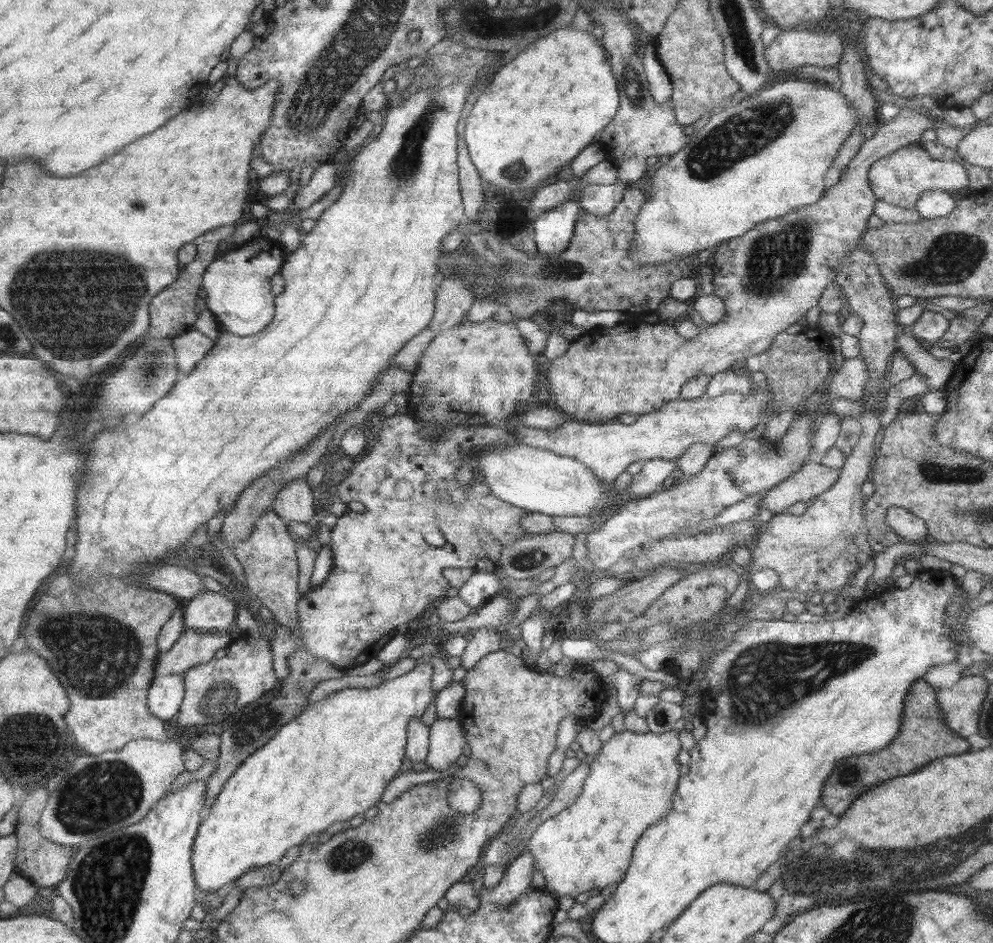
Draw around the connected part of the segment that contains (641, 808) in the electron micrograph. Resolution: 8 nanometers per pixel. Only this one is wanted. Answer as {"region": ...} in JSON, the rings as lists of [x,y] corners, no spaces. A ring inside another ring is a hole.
{"region":[[[625,730],[615,733],[603,744],[598,755],[589,758],[590,771],[578,799],[540,824],[528,842],[527,850],[536,860],[535,870],[544,876],[545,890],[556,894],[556,897],[567,896],[575,899],[593,887],[613,888],[624,878],[636,841],[672,807],[680,778],[679,764],[676,762],[680,750],[679,736],[671,731],[660,734],[648,731],[646,734],[640,734]]]}

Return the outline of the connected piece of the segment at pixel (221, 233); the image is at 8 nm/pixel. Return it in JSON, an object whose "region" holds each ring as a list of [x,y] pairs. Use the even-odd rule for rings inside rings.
{"region":[[[234,225],[221,227],[214,231],[207,231],[193,241],[197,248],[196,258],[192,260],[191,264],[186,265],[178,279],[168,285],[162,292],[152,297],[148,316],[150,328],[147,329],[146,336],[155,340],[166,339],[167,337],[174,338],[193,328],[197,319],[197,314],[194,311],[196,310],[196,298],[198,297],[198,290],[200,290],[203,283],[204,272],[207,266],[216,258],[218,244],[228,238],[232,238],[235,230]]]}

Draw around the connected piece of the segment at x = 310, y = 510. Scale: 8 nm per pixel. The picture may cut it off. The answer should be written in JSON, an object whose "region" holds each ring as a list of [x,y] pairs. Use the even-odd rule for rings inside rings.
{"region":[[[307,478],[290,480],[286,487],[276,493],[272,509],[287,522],[306,523],[314,519],[314,497]]]}

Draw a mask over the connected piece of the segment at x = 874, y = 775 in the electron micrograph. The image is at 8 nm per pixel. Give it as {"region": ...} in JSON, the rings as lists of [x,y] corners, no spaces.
{"region":[[[918,679],[912,684],[904,700],[903,712],[900,732],[888,746],[870,756],[852,756],[843,762],[838,762],[834,767],[833,772],[825,780],[821,796],[822,805],[832,814],[844,814],[854,802],[854,798],[858,798],[870,786],[876,786],[876,784],[864,784],[864,782],[884,782],[894,776],[912,774],[934,759],[958,756],[970,751],[971,746],[967,738],[954,733],[946,725],[936,691],[923,679]]]}

